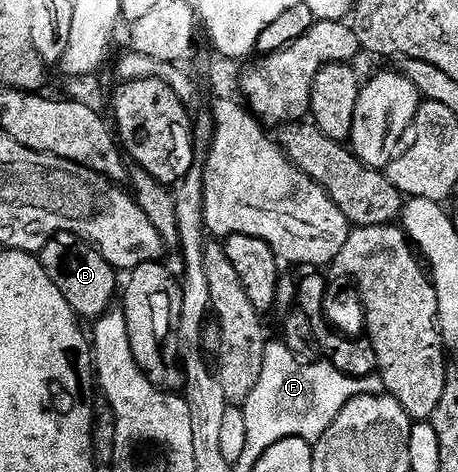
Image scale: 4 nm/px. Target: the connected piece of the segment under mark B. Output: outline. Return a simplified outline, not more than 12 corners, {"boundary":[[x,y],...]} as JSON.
{"boundary":[[75,233],[42,249],[48,279],[79,318],[111,312],[120,277]]}

